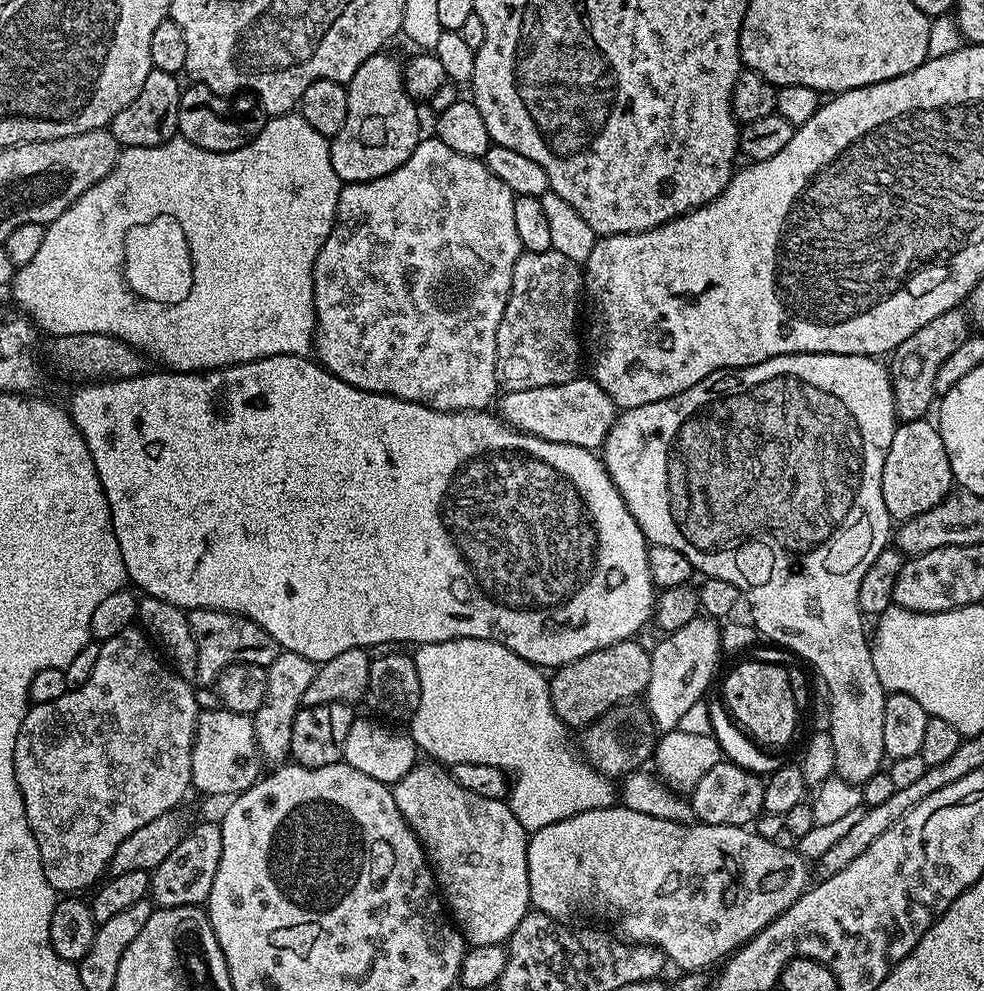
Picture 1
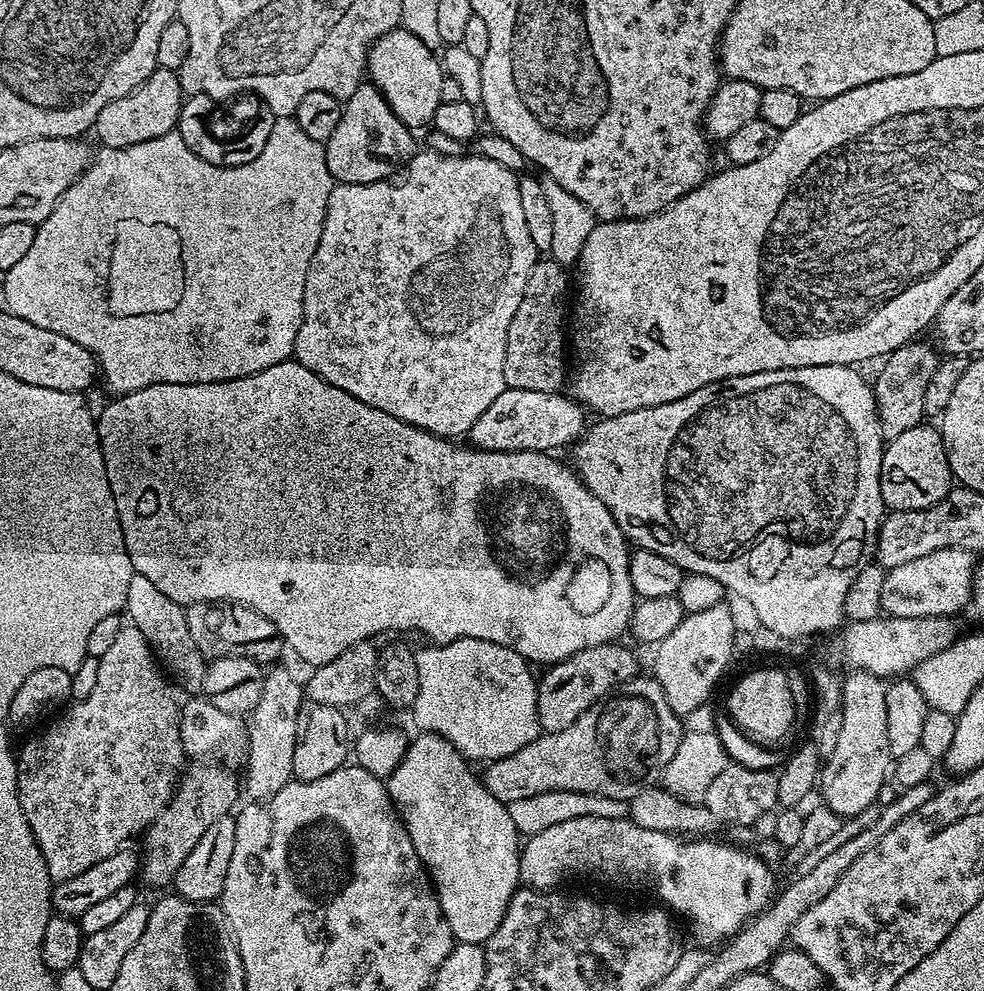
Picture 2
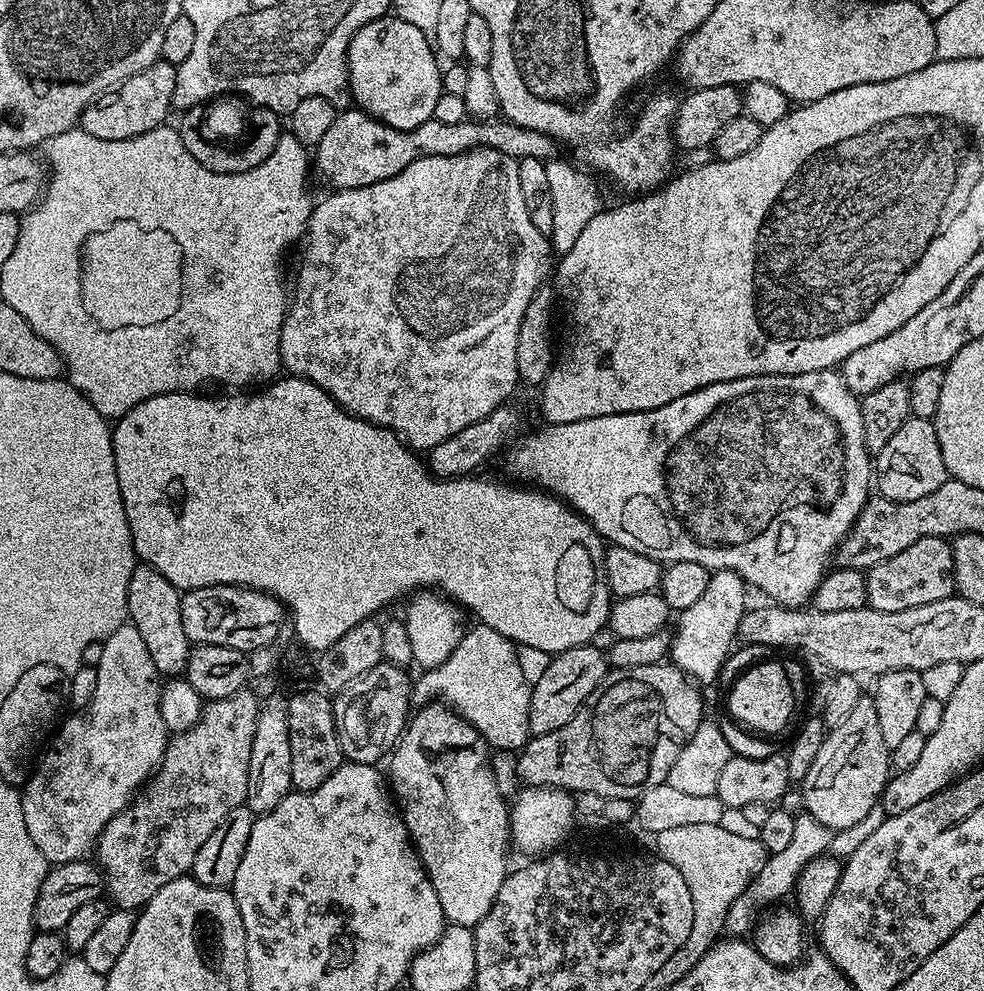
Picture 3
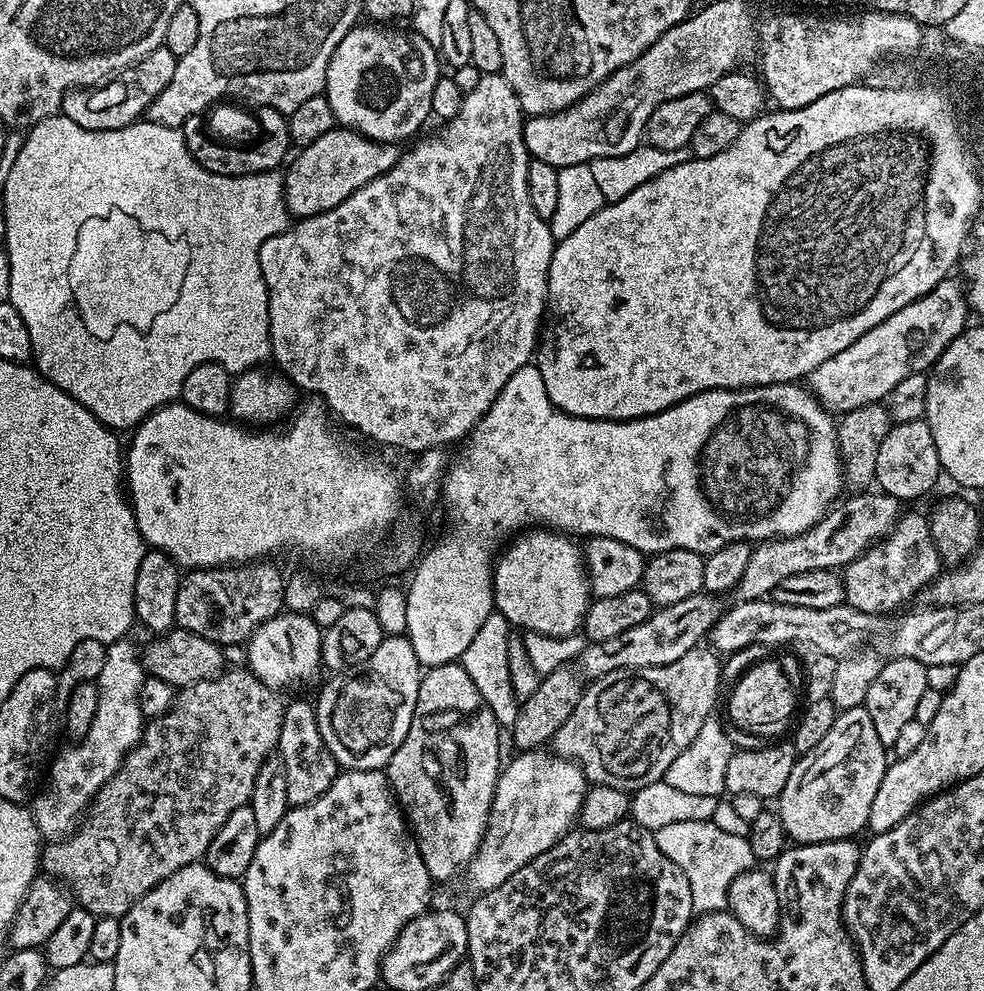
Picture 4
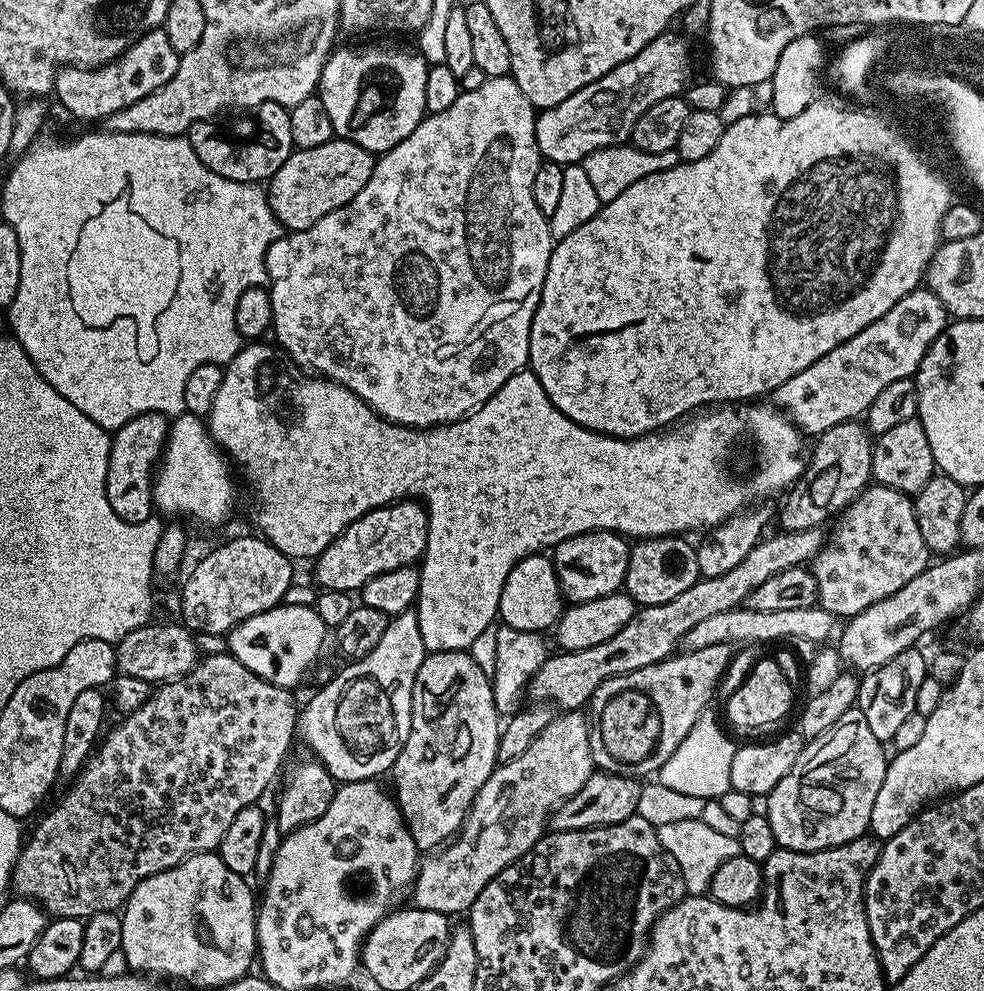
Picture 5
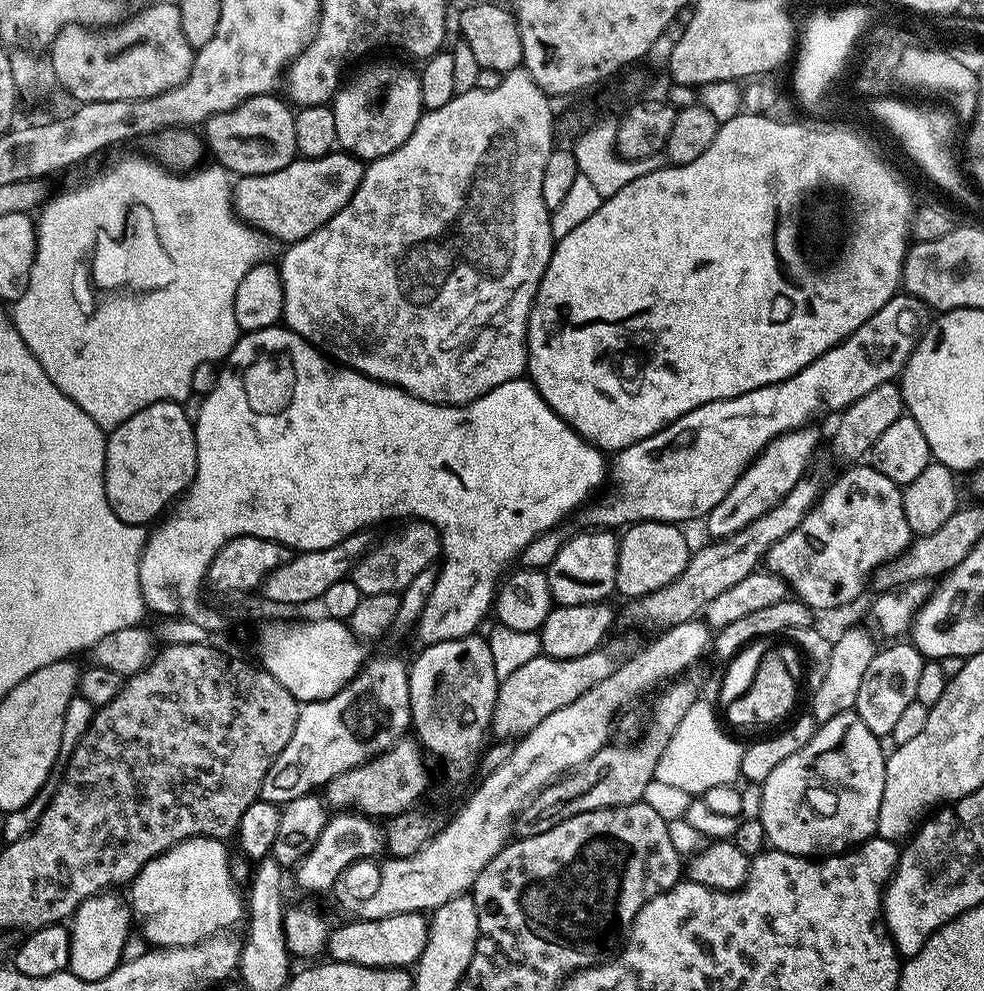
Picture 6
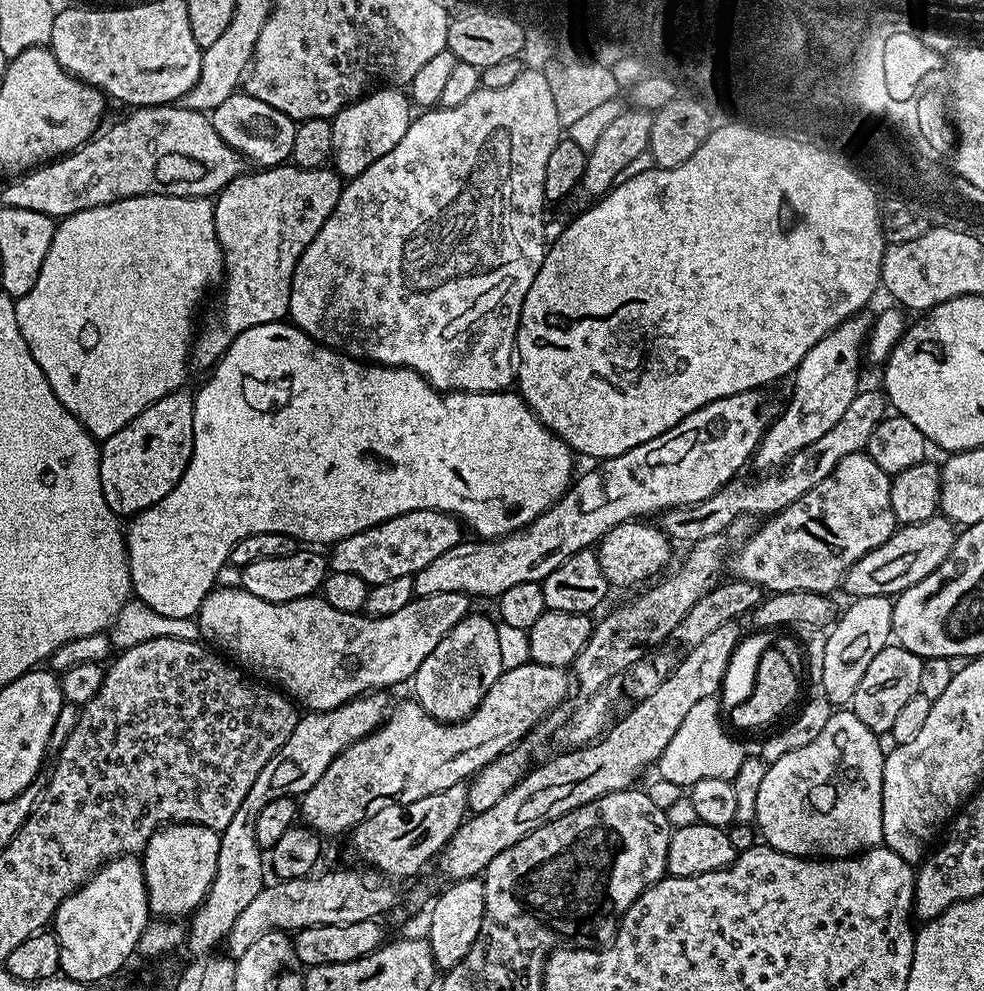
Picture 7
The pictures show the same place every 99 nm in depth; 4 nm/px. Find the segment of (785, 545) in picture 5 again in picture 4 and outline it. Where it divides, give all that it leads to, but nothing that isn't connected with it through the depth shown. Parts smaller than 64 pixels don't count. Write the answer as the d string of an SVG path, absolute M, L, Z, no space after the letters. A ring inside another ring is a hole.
M860 490L852 495L856 496L850 497L845 504L837 503L810 530L797 536L785 536L757 543L750 554L750 562L746 562L746 570L743 571L742 578L734 589L735 599L737 601L763 600L778 586L778 582L790 578L790 574L806 574L806 570L826 570L827 568L843 570L848 567L850 562L863 556L867 548L871 548L879 540L891 534L902 515L901 501L897 500L895 496L889 496L887 492L879 490ZM712 594L682 598L682 602L657 607L650 614L650 618L646 618L646 622L625 630L623 634L618 634L618 638L606 638L606 642L585 643L584 652L578 659L583 675L589 681L594 681L602 674L610 674L614 670L634 670L678 662L682 654L697 647L703 641L700 639L703 636L705 639L716 625L722 611L722 604L716 600L719 599Z

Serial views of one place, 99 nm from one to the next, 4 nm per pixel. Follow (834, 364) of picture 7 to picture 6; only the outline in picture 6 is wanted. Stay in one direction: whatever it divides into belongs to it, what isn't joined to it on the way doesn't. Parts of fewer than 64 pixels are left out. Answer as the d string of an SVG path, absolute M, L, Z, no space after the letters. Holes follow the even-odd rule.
M812 427L795 428L793 432L774 438L760 451L759 456L736 479L734 486L730 486L726 498L722 498L722 502L718 502L718 506L708 512L706 523L709 537L723 538L738 534L750 526L754 518L762 518L762 514L774 510L782 498L792 493L794 486L798 486L798 482L809 471L808 463L820 444L820 432Z

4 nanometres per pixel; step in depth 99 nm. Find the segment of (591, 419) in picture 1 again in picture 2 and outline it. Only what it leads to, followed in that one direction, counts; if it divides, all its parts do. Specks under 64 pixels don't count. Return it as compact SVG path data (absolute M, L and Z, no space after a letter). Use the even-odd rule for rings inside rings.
M506 386L502 394L498 394L498 398L494 398L494 402L490 402L490 407L478 417L478 422L470 426L466 440L471 447L481 448L484 452L546 452L552 454L557 451L555 448L566 447L567 449L580 438L586 428L584 416L586 417L585 409L563 391L518 390Z

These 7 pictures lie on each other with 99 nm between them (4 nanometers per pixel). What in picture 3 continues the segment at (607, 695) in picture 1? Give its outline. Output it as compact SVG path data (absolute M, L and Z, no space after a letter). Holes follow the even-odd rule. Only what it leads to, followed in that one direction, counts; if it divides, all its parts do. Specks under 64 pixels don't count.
M596 646L583 648L571 648L565 652L557 652L551 657L549 665L543 671L542 678L532 685L532 697L530 698L530 714L528 715L528 730L532 736L550 734L550 730L562 730L574 714L590 698L594 686L602 682L602 678L610 670L608 657Z

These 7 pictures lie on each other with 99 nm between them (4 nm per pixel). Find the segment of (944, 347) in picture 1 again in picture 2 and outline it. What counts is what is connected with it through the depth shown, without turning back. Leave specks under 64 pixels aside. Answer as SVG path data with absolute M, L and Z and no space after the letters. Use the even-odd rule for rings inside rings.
M920 343L903 344L901 348L889 354L879 365L880 373L872 384L872 393L876 399L876 413L880 415L880 426L885 441L898 438L898 434L918 426L925 419L922 398L926 396L926 386L934 375L938 355L936 356L937 349L931 343L930 345Z

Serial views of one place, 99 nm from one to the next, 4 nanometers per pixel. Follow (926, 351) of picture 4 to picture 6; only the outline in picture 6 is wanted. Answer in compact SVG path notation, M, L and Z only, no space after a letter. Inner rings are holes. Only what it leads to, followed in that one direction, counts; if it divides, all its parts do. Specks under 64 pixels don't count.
M897 294L892 297L890 302L886 302L886 306L882 306L882 310L878 310L878 314L874 314L862 326L858 326L858 330L854 330L854 334L850 334L840 344L835 344L830 350L826 350L826 354L822 354L814 362L810 362L810 366L806 366L802 370L798 370L798 374L794 374L790 378L786 378L777 384L767 384L758 390L750 390L746 394L738 394L733 400L719 400L718 402L710 402L706 406L698 406L698 410L690 410L690 414L686 414L682 418L678 418L668 428L663 428L658 434L654 434L650 438L646 438L642 442L638 442L634 446L626 446L621 452L615 453L613 462L610 464L610 480L616 485L612 488L612 493L605 498L601 504L593 503L587 509L589 525L595 526L600 530L620 530L630 524L636 524L639 520L665 520L668 524L680 524L684 520L696 520L707 517L710 510L714 510L714 506L718 506L718 502L722 502L722 498L726 498L726 494L730 490L730 486L734 486L734 482L744 469L759 456L760 451L765 448L774 438L778 438L787 432L793 432L795 428L803 428L809 423L811 416L819 414L823 408L829 408L833 414L839 414L845 408L849 408L854 402L858 402L858 398L862 398L862 394L869 393L874 390L874 386L882 386L889 382L895 381L900 373L904 371L906 362L910 358L910 354L916 349L916 343L930 320L930 309L918 298L907 294Z

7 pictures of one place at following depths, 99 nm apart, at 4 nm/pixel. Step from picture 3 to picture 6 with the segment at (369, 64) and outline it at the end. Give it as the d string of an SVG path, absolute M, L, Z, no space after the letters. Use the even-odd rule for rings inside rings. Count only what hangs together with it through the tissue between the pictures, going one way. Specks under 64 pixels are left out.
M376 64L347 84L337 91L330 104L334 110L334 126L338 126L337 145L365 162L398 150L410 138L422 115L419 75L396 64Z

